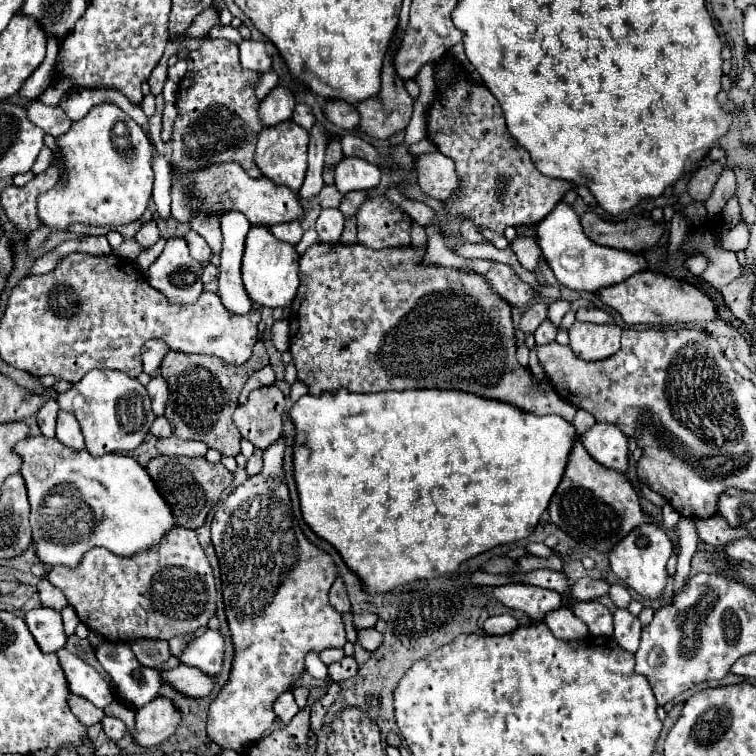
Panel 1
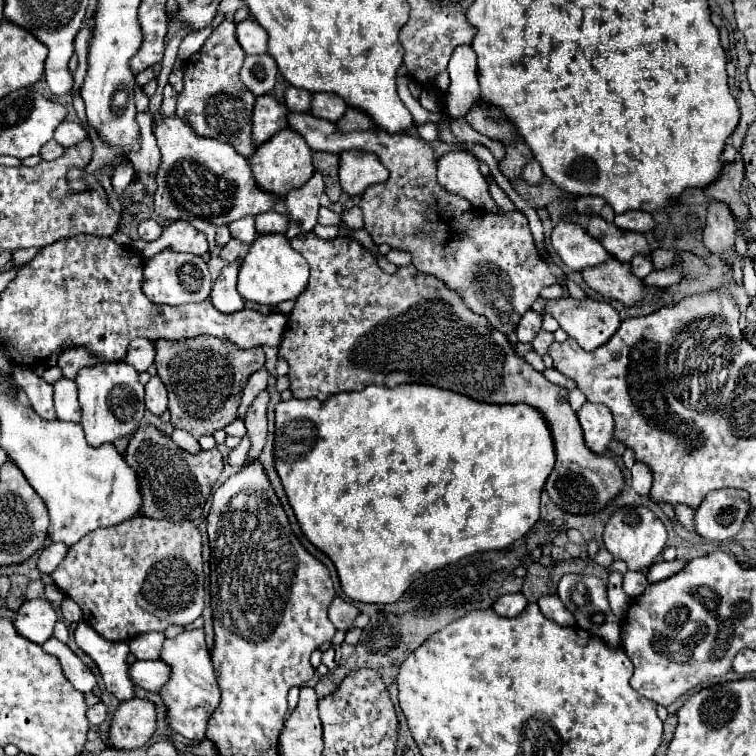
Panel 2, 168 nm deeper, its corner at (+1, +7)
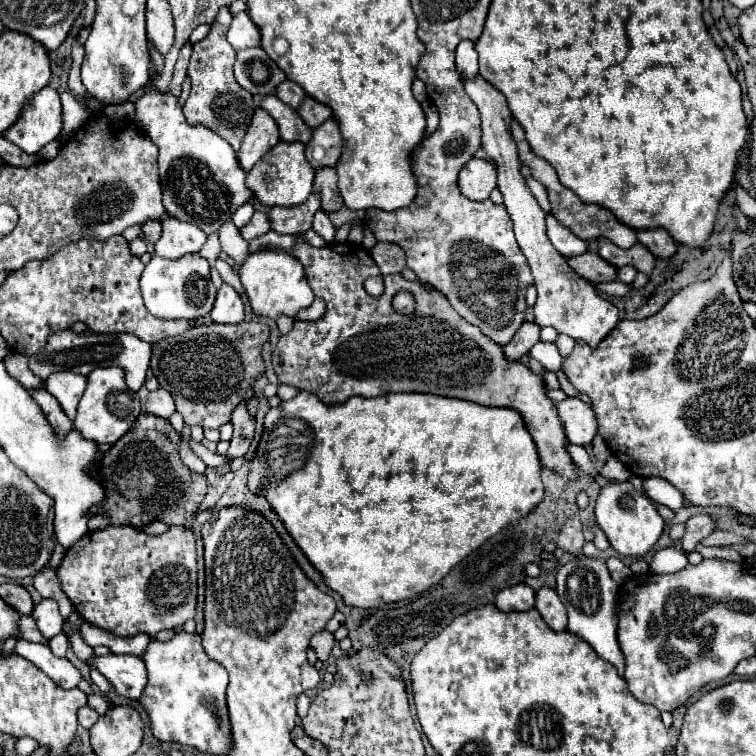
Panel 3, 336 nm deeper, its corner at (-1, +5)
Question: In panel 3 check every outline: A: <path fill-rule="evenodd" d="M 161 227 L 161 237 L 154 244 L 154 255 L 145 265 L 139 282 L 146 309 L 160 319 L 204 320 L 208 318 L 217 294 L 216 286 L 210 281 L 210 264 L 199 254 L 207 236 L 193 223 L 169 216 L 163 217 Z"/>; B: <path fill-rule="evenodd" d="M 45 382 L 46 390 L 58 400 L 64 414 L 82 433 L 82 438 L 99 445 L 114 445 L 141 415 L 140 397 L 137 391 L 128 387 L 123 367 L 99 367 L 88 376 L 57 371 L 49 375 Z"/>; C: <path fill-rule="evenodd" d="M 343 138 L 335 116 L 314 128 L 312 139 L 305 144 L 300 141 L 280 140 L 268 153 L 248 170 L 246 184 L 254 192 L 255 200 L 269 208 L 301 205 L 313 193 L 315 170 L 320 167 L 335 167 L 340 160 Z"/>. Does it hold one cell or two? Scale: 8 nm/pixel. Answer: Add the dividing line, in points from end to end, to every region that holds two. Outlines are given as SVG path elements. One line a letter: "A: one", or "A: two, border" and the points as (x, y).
A: two, border (198, 253), (187, 252), (177, 258), (164, 258), (154, 255)
B: two, border (87, 376), (85, 388), (79, 398), (73, 421)
C: two, border (306, 144), (305, 158), (314, 170)

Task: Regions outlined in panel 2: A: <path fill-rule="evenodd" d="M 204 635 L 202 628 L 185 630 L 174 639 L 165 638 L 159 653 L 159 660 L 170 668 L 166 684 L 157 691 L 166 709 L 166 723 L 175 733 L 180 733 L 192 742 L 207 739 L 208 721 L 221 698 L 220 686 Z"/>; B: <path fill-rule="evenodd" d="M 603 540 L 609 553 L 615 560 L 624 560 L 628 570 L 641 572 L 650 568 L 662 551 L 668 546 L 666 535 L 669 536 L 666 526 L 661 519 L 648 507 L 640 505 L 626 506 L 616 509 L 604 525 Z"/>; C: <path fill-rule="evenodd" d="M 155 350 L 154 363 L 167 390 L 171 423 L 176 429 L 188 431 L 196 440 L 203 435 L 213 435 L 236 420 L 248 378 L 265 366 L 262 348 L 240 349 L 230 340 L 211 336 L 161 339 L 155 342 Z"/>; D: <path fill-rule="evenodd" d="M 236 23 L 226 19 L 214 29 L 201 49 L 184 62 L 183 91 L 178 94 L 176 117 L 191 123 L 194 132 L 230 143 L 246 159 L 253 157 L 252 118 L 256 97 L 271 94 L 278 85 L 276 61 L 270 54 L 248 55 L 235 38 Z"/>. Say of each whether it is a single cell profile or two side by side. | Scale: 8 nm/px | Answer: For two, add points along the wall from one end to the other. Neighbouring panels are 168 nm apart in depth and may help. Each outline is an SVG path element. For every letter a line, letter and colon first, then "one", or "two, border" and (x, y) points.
A: one
B: one
C: one
D: two, border (246, 54), (239, 69), (238, 77), (245, 88), (255, 97)

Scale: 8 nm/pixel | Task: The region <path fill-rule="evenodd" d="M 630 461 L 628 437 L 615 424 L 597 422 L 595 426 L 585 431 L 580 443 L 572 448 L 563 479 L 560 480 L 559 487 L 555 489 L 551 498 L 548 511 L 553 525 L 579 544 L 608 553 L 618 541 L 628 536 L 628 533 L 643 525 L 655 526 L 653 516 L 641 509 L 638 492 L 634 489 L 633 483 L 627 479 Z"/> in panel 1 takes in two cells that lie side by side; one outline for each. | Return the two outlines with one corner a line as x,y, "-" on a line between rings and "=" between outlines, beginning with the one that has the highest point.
597,422
584,432
580,444
601,466
620,472
624,477
629,476
628,437
615,424
=
578,443
572,448
563,479
553,493
548,511
553,525
573,540
593,550
610,553
628,533
643,525
655,526
653,516
641,509
639,499
627,477
595,462
583,444

